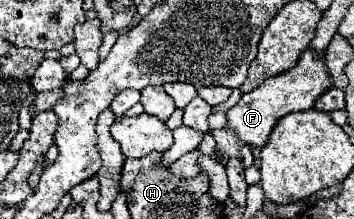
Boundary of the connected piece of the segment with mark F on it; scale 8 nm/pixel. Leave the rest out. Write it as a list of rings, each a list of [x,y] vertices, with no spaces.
[[[305,50],[301,54],[299,62],[295,64],[295,68],[291,68],[279,76],[271,76],[253,92],[243,94],[241,100],[231,110],[227,110],[227,126],[231,132],[235,132],[239,136],[239,140],[249,144],[251,148],[261,148],[261,146],[265,146],[265,142],[279,118],[283,118],[285,114],[291,114],[291,112],[313,108],[313,102],[331,84],[333,84],[333,80],[325,72],[323,58],[317,58],[311,50]]]

